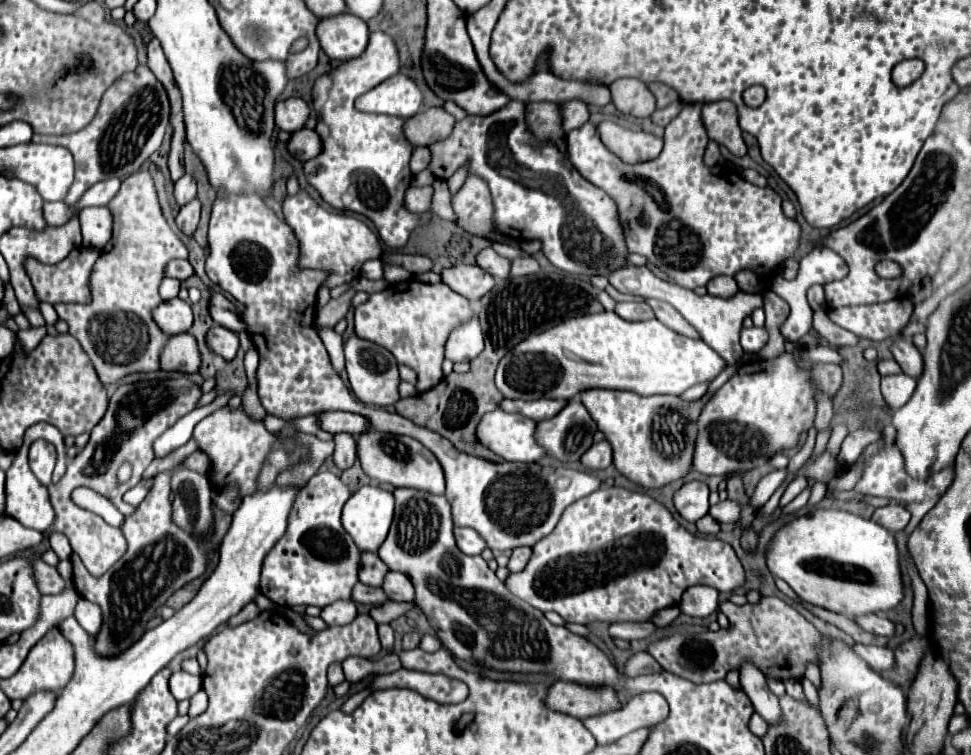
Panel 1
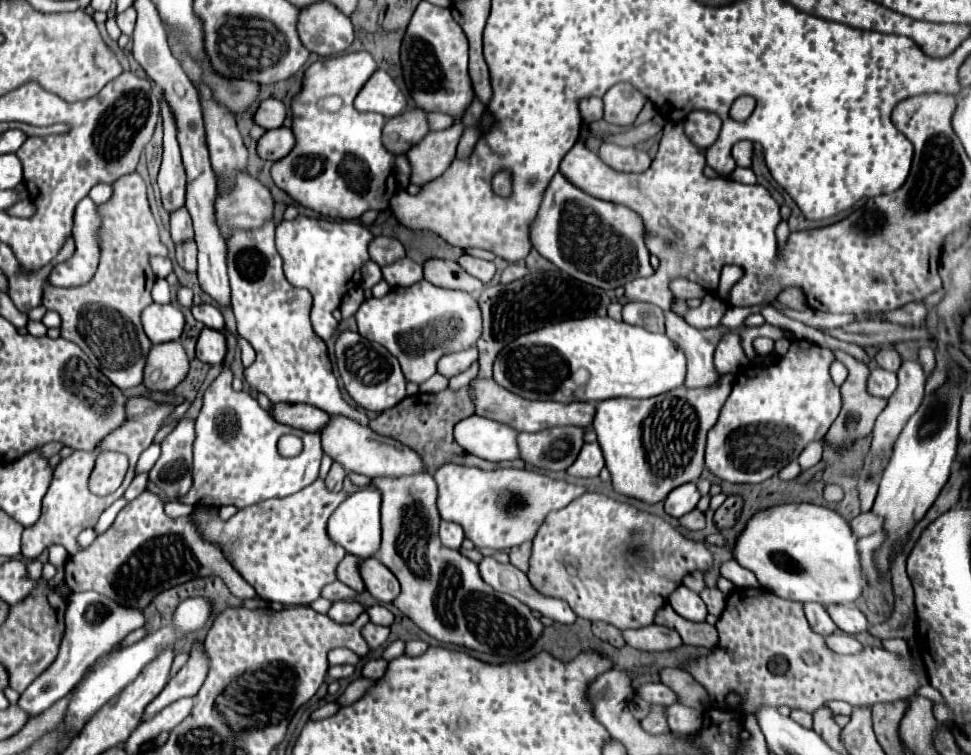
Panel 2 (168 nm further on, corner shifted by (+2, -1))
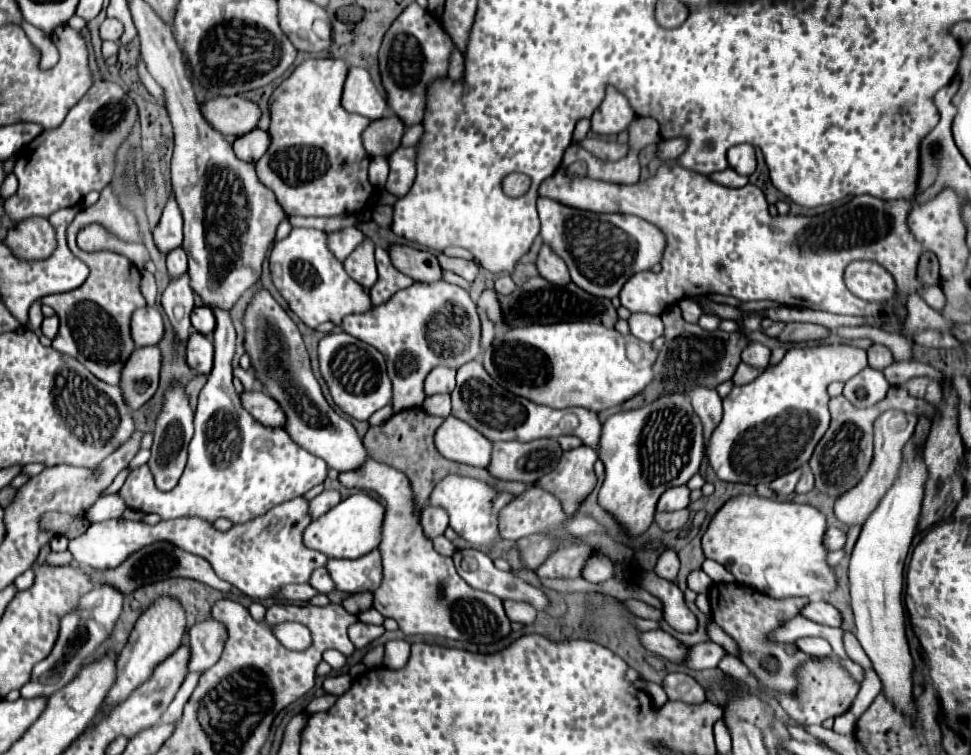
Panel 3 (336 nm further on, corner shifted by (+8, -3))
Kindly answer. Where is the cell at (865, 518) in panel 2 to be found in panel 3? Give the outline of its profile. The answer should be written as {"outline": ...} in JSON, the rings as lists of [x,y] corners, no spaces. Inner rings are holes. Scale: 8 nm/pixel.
{"outline":[[[828,527],[826,537],[824,537],[824,541],[826,541],[826,545],[828,545],[830,551],[842,549],[846,545],[846,539],[848,539],[848,533],[842,531],[842,529],[838,529],[838,527]]]}

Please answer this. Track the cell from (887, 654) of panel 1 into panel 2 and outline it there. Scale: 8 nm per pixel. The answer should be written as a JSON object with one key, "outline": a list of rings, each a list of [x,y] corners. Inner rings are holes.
{"outline":[[[828,635],[828,637],[824,637],[824,641],[834,653],[842,653],[842,655],[858,653],[862,649],[862,645],[850,635]]]}

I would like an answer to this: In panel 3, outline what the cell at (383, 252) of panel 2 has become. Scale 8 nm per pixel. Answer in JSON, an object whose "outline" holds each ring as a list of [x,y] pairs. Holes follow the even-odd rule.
{"outline":[[[348,227],[338,233],[328,233],[328,245],[340,261],[344,261],[362,241],[364,241],[364,235],[356,227]]]}

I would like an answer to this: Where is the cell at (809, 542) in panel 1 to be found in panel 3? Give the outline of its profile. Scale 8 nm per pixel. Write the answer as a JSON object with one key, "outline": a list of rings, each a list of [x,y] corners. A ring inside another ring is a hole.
{"outline":[[[740,495],[724,503],[724,507],[714,515],[708,531],[702,537],[702,547],[706,559],[714,559],[724,565],[738,583],[750,585],[764,595],[784,599],[784,597],[822,597],[836,589],[836,573],[826,563],[828,547],[824,545],[826,517],[812,505],[798,505],[790,501],[764,499],[758,495]]]}

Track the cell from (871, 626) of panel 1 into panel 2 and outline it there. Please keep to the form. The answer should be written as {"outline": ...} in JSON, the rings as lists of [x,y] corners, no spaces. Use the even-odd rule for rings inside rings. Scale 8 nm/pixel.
{"outline":[[[828,605],[826,607],[828,615],[832,617],[832,621],[844,631],[844,633],[862,633],[868,627],[866,617],[862,615],[860,609],[856,609],[854,605]]]}

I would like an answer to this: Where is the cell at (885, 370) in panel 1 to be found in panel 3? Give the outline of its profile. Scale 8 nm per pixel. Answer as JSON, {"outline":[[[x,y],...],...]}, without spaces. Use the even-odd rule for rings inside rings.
{"outline":[[[874,343],[870,349],[868,349],[868,365],[872,369],[884,369],[888,365],[894,363],[894,357],[890,353],[888,347],[880,345],[880,343]]]}

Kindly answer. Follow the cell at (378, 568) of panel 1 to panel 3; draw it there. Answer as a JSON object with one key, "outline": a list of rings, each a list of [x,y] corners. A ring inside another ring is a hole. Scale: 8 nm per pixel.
{"outline":[[[322,567],[322,569],[318,569],[318,571],[314,571],[314,573],[312,573],[310,585],[312,585],[312,587],[316,587],[320,593],[332,593],[332,591],[336,591],[334,581],[330,579],[330,573],[326,571],[326,567]]]}

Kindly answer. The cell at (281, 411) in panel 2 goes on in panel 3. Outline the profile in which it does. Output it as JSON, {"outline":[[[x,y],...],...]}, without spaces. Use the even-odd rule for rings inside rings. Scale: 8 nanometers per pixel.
{"outline":[[[250,391],[242,393],[242,405],[254,419],[258,419],[266,427],[282,427],[286,423],[286,415],[282,413],[282,407],[262,391]]]}

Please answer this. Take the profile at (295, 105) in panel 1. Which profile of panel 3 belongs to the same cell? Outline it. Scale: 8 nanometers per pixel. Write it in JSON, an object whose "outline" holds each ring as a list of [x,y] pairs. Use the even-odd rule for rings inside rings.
{"outline":[[[218,97],[202,105],[204,117],[222,135],[246,135],[258,127],[262,111],[244,97]]]}

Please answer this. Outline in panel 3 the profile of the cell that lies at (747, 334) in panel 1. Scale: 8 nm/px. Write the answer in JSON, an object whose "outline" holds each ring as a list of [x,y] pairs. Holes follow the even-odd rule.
{"outline":[[[750,343],[742,351],[742,361],[752,365],[752,367],[766,367],[768,359],[770,359],[770,349],[762,343]]]}

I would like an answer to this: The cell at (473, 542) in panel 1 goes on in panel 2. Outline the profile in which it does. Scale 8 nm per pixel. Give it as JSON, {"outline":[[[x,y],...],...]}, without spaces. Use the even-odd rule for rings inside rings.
{"outline":[[[440,521],[440,541],[442,545],[450,547],[450,549],[458,549],[462,545],[464,539],[464,531],[460,529],[460,525],[452,523],[452,521]]]}

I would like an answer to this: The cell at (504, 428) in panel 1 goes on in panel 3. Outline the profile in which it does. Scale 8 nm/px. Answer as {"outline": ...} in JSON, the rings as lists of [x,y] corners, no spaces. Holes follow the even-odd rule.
{"outline":[[[454,415],[446,417],[446,421],[438,427],[434,441],[436,449],[450,461],[474,467],[490,465],[492,441]]]}

